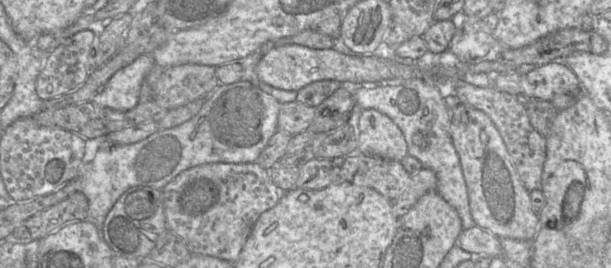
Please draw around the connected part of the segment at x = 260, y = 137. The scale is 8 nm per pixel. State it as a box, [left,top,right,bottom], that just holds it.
[71,80,281,232]

